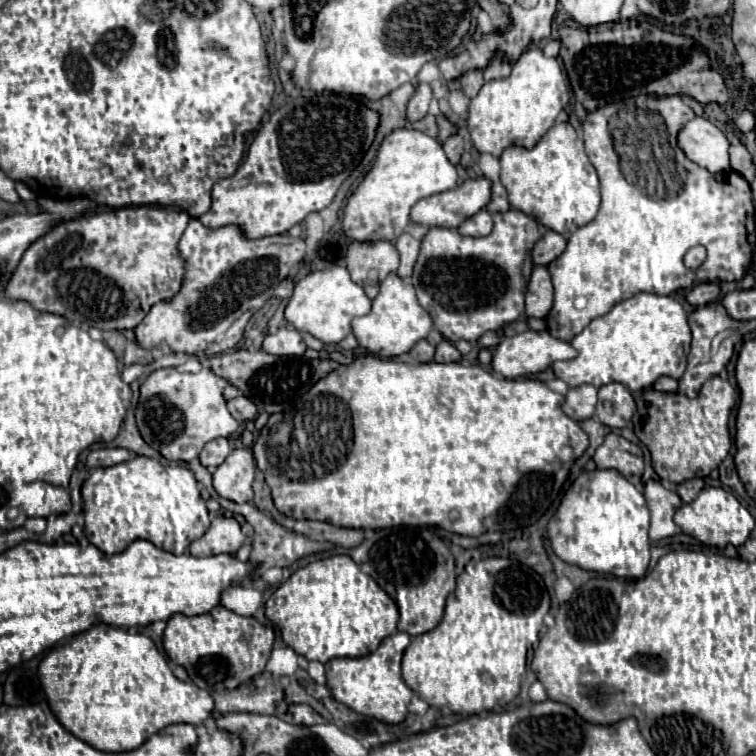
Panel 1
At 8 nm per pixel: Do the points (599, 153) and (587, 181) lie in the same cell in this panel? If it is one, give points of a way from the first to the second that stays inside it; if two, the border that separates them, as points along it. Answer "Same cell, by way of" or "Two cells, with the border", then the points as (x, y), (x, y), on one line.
Two cells, with the border (567, 238), (576, 229), (592, 221), (598, 214), (598, 209), (601, 205), (600, 184), (596, 168), (592, 165), (586, 153), (585, 143), (580, 132)

